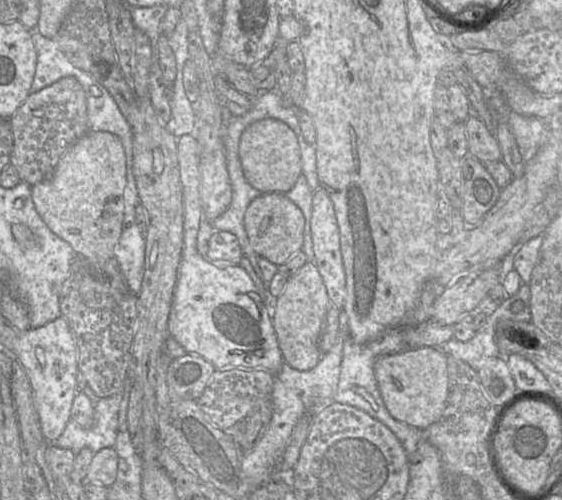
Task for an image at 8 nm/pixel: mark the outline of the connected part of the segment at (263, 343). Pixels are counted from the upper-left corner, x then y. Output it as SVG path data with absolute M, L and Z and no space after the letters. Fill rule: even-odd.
M193 134L178 138L178 164L183 194L183 245L177 280L168 318L168 334L190 354L209 361L216 370L264 369L277 374L284 363L271 318L258 289L240 265L220 269L197 251L197 234L202 218L200 199L200 145Z

